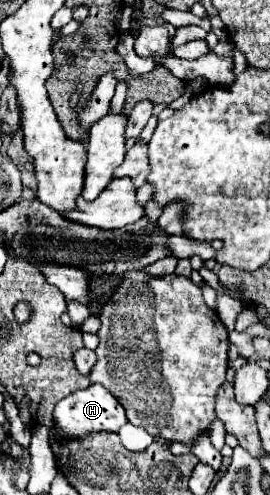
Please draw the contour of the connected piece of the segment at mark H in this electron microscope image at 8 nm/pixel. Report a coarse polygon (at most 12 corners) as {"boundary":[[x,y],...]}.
{"boundary":[[101,384],[57,402],[53,432],[117,432],[125,410]]}

